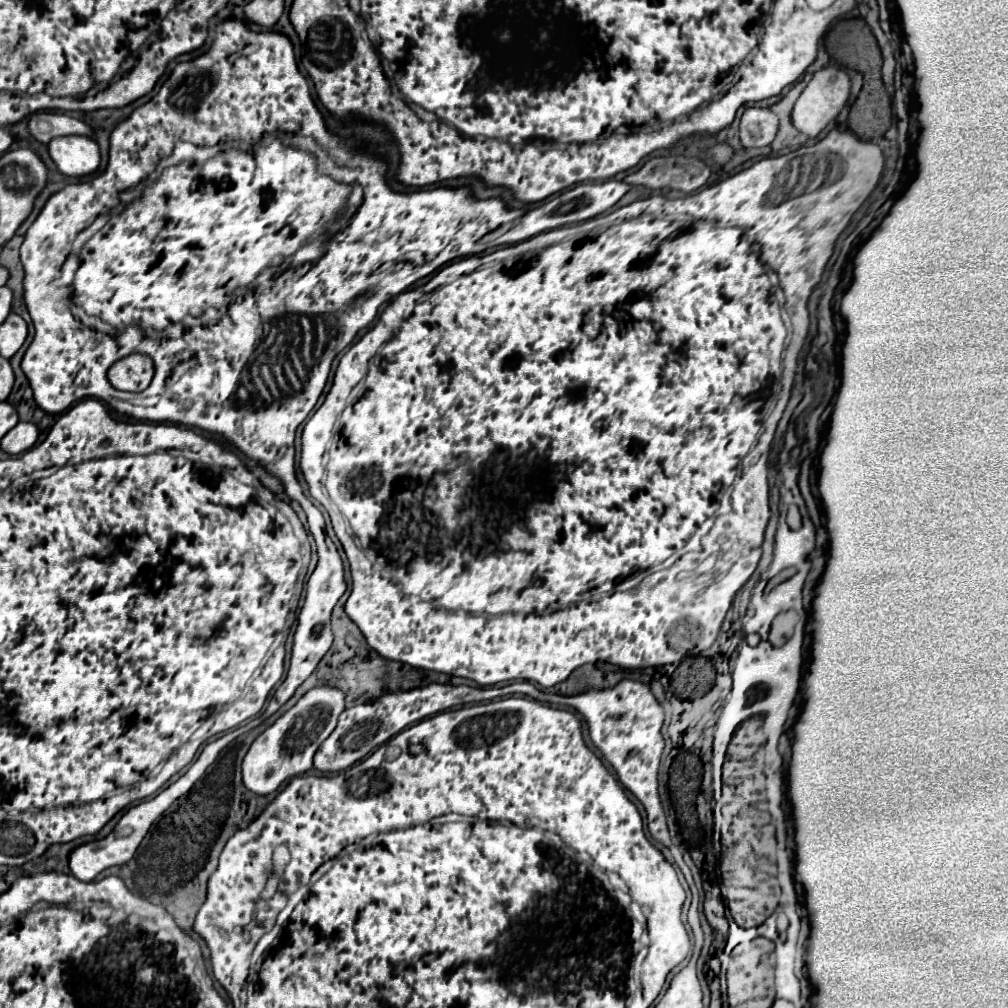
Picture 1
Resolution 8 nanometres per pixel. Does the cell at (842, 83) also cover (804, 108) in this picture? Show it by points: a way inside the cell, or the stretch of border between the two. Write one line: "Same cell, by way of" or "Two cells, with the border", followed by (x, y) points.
Same cell, by way of (821, 96)

